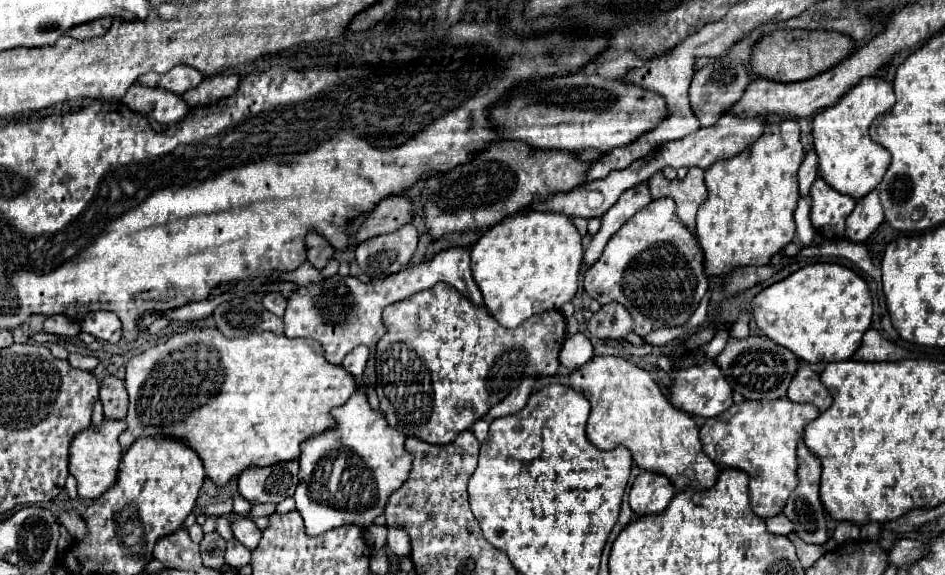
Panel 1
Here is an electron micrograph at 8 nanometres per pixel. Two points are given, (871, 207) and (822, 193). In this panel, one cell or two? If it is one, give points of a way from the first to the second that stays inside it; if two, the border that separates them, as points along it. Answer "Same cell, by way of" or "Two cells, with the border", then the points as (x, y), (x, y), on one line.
Two cells, with the border (845, 238), (844, 233), (846, 228), (846, 221), (849, 217), (849, 214), (851, 214), (851, 212), (854, 210), (856, 199)

